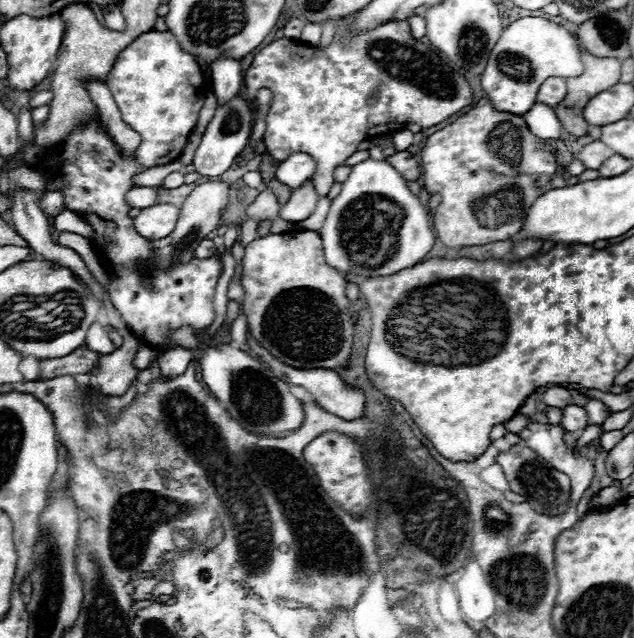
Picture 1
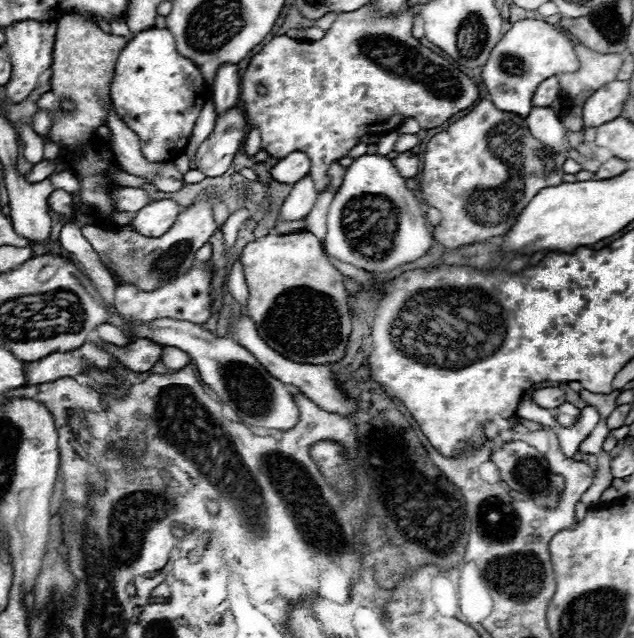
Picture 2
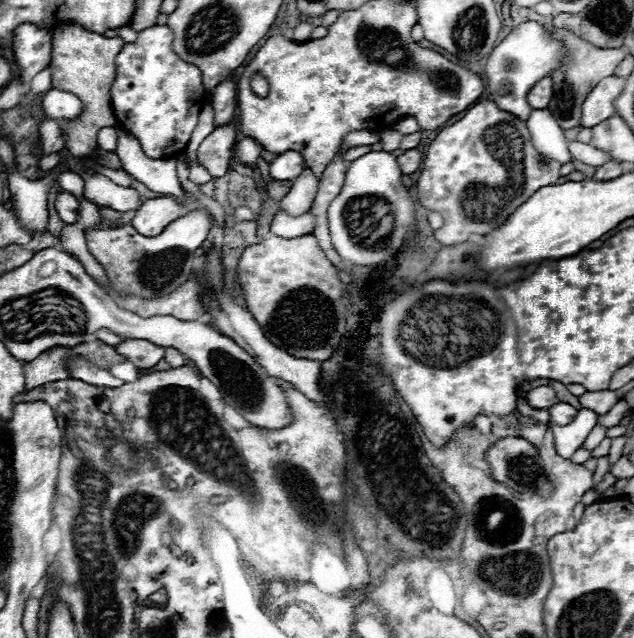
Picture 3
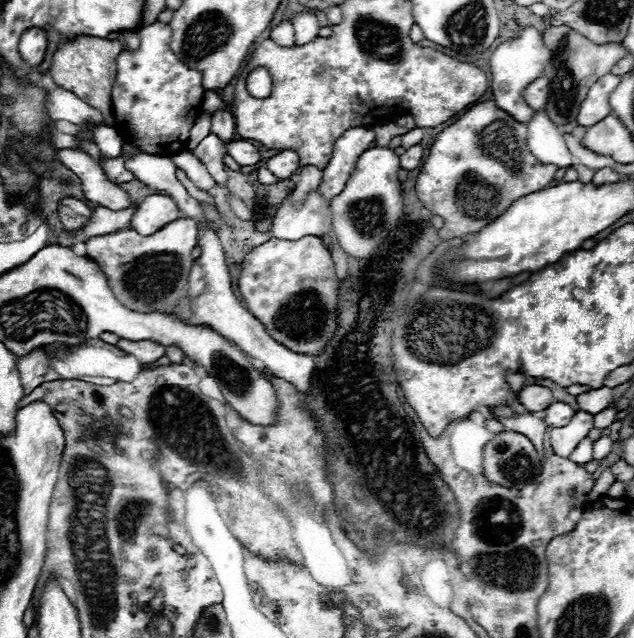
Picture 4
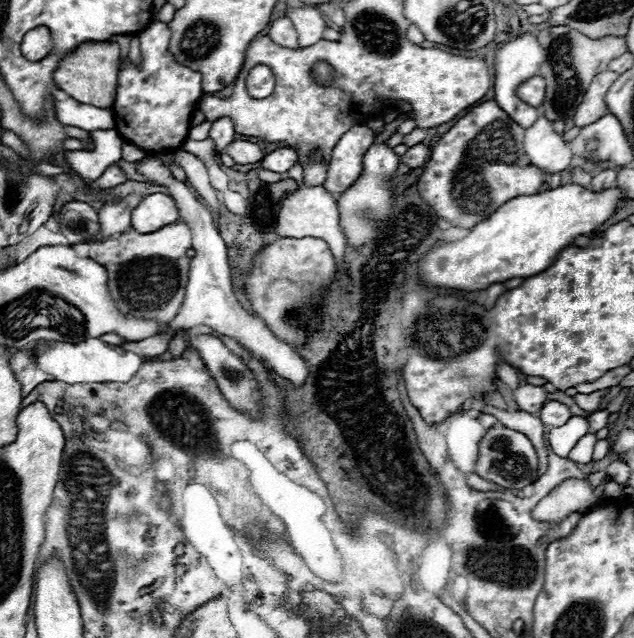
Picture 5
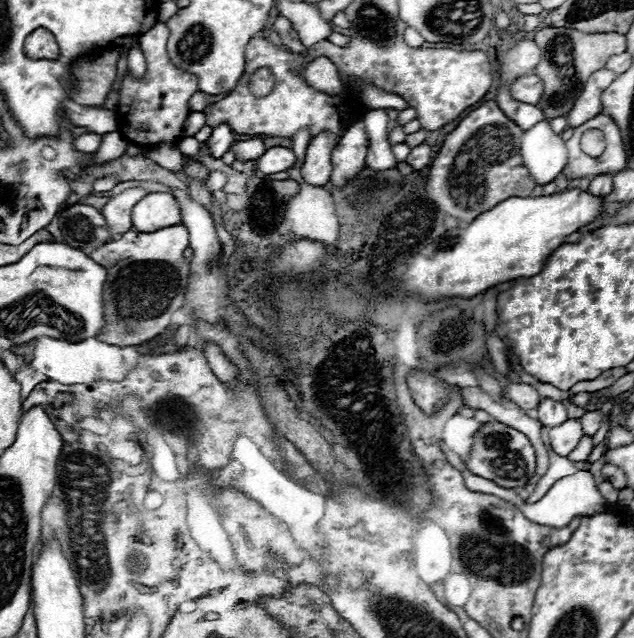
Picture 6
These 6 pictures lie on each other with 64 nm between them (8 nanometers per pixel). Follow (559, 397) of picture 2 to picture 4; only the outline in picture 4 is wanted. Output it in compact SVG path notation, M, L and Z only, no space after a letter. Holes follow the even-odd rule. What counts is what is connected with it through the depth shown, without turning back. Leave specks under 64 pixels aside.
M526 386L520 394L518 394L520 404L524 404L524 408L528 412L540 412L546 410L554 398L552 398L552 390L546 386Z

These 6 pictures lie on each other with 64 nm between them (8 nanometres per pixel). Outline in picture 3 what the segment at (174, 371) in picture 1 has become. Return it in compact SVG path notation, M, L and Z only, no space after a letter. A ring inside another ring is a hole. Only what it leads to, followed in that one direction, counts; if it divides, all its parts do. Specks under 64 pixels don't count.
M166 348L164 360L170 364L170 368L180 368L180 366L184 366L184 362L186 362L186 358L184 358L176 348Z

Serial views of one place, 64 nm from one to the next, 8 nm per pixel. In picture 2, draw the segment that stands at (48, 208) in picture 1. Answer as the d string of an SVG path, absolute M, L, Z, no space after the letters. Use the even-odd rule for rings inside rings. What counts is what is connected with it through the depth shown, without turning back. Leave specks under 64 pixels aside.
M54 190L54 194L50 194L48 198L48 208L56 214L62 216L72 216L74 214L74 206L72 206L72 196L64 190Z

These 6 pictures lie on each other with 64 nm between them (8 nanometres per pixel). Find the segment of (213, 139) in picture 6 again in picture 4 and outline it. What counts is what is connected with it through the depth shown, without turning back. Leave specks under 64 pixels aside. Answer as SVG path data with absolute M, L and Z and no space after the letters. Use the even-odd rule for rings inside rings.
M228 108L212 114L212 134L218 134L226 142L234 138L234 116Z

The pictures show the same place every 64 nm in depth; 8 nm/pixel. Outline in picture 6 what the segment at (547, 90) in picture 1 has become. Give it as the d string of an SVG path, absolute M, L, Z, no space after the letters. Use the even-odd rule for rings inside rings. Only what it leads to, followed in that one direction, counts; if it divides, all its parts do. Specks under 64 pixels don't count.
M528 74L524 78L518 78L512 84L512 98L516 98L518 102L526 102L526 104L538 104L542 98L542 80L534 74Z

